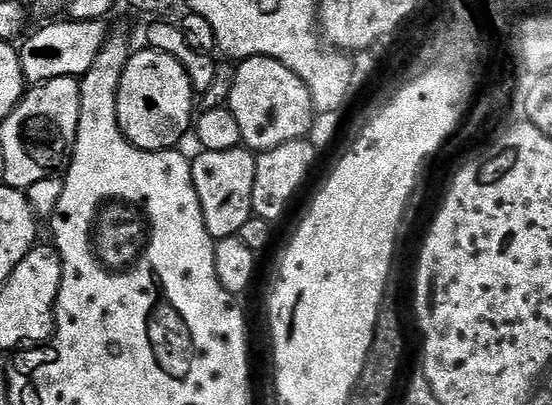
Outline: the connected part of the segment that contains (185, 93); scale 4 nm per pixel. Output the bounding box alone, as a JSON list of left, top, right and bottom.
[118,48,196,150]

